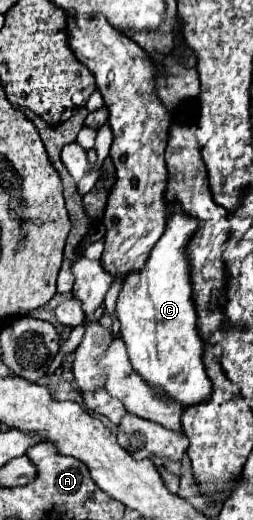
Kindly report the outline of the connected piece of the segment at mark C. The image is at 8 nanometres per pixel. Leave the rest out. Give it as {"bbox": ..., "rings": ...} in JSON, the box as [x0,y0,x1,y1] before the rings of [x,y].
{"bbox":[115,202,213,408],"rings":[[[173,202],[163,236],[149,252],[143,268],[125,276],[115,304],[115,316],[121,332],[119,338],[127,346],[133,372],[139,374],[155,392],[179,402],[183,408],[207,402],[213,392],[203,364],[205,344],[197,332],[191,264],[187,256],[187,244],[195,230],[197,218],[191,218],[181,204]]]}

